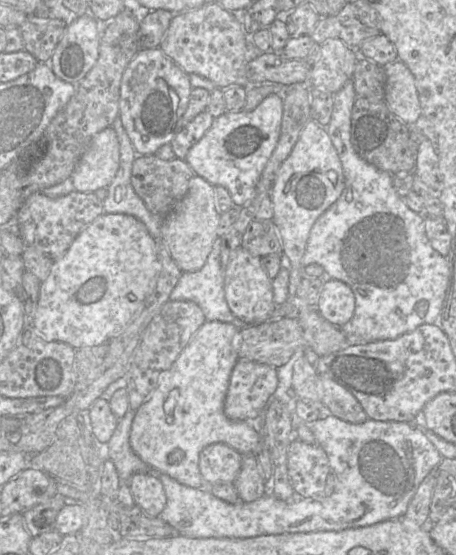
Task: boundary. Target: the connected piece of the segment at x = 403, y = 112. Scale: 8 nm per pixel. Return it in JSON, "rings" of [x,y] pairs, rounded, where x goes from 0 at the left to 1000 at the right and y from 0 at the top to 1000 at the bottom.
{"rings":[[[875,106],[842,119],[844,186],[851,196],[895,227],[923,209],[910,142],[897,123]]]}

